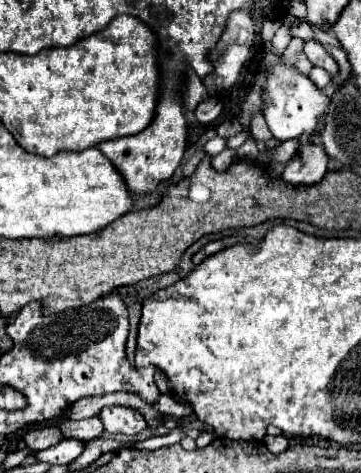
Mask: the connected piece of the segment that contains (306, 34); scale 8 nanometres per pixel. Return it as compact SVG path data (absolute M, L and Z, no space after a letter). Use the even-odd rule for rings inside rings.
M291 21L291 27L293 27L293 35L299 37L299 39L313 39L313 29L309 23L297 23L297 21Z

